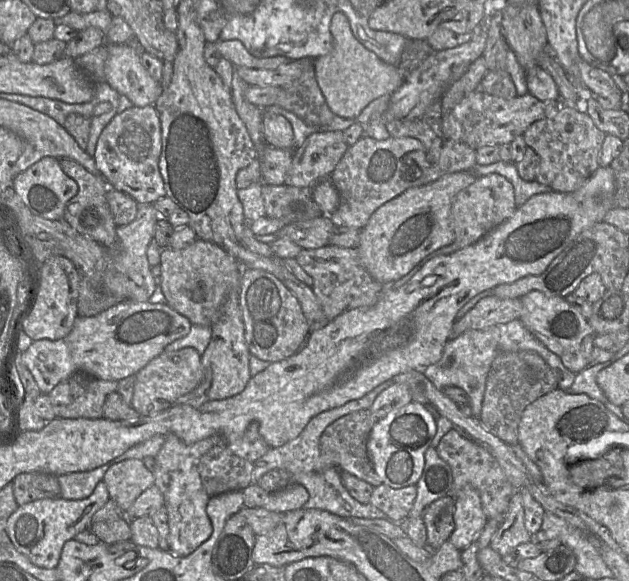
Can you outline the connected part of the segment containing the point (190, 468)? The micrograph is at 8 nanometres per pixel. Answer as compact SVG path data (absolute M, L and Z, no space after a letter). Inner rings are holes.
M170 433L165 436L165 443L154 457L154 485L164 496L164 507L168 517L168 550L178 557L191 554L212 534L212 523L206 513L206 504L210 496L202 486L197 466L201 456L221 443L221 440L220 435L213 435L193 444L185 444L175 434Z

